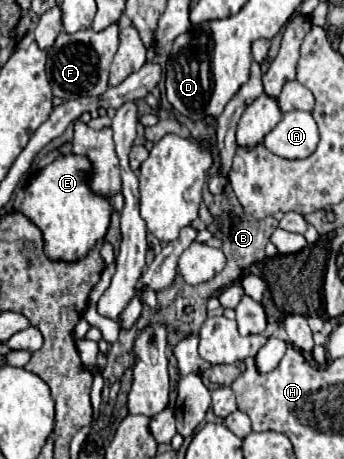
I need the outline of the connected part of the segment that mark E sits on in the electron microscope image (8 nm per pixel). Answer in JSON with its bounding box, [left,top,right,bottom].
[19,154,113,262]

